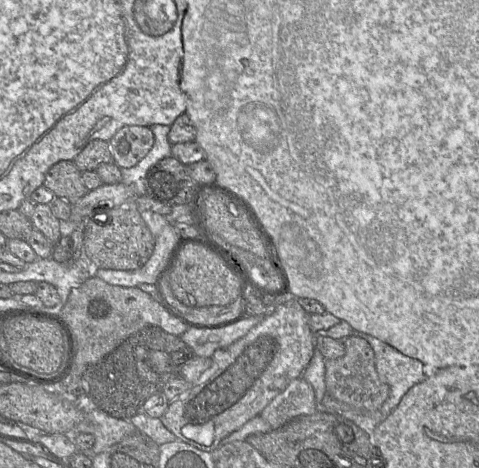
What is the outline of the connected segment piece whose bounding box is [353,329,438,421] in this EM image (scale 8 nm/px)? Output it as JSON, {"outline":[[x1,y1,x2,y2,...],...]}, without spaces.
{"outline":[[353,329,353,336,364,338,371,345,375,354,376,371,380,379,389,386,389,395,379,408,380,421,398,406,410,388,438,371,369,334]]}

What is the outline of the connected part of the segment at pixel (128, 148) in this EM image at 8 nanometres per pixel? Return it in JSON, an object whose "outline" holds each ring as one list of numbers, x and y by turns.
{"outline":[[127,125,109,143,114,163,120,168,131,168,151,150,154,134,149,126]]}

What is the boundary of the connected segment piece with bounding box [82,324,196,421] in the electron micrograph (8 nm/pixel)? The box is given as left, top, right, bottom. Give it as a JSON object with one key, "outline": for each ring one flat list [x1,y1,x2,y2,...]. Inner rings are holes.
{"outline":[[146,324,127,336,112,352,89,364,82,374,84,393,95,406,108,416,130,420,144,413,145,402,154,394,163,392,166,384,182,378,186,364,196,357,181,339,155,324]]}

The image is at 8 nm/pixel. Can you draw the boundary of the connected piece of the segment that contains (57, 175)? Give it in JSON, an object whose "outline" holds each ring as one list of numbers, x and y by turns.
{"outline":[[62,160,51,166,46,173,44,185,56,197,70,204,76,203,88,192,82,180,82,172,71,160]]}

